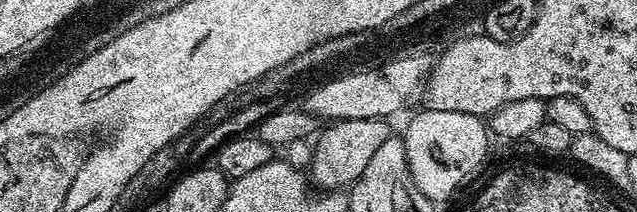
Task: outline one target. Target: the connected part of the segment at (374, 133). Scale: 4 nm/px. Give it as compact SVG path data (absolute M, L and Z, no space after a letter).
M339 119L323 126L317 136L318 144L314 147L308 170L313 186L327 192L346 189L354 184L368 168L368 161L376 149L391 137L392 129L388 124L386 119Z

